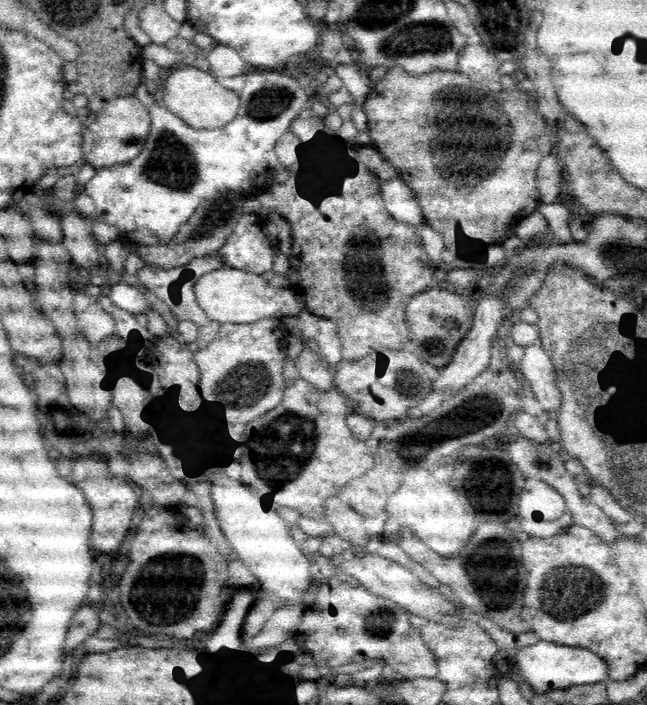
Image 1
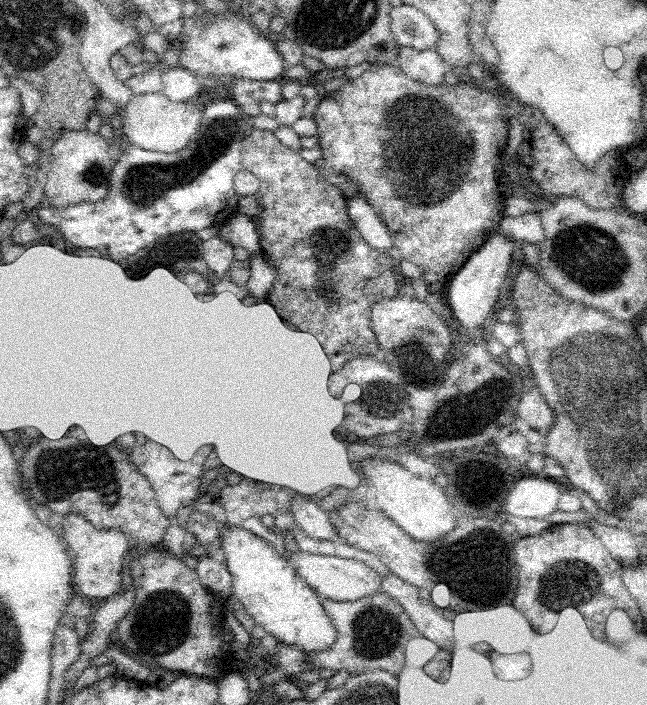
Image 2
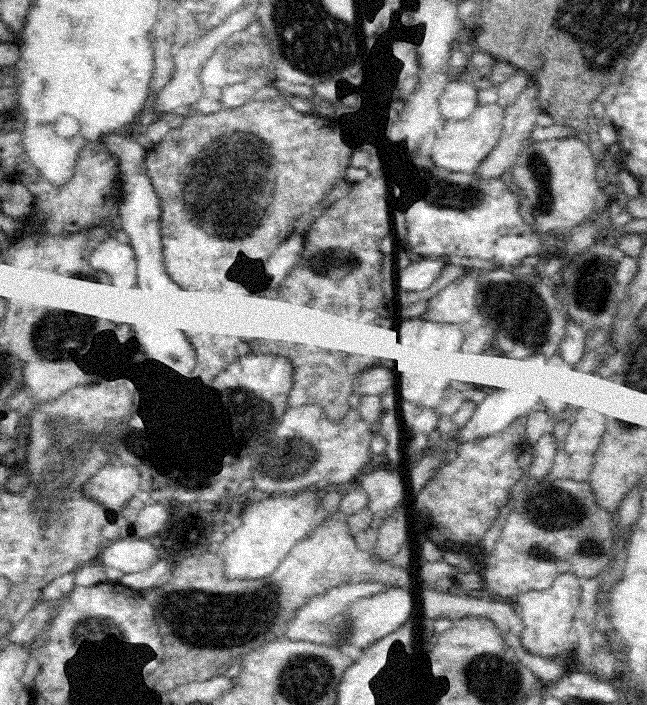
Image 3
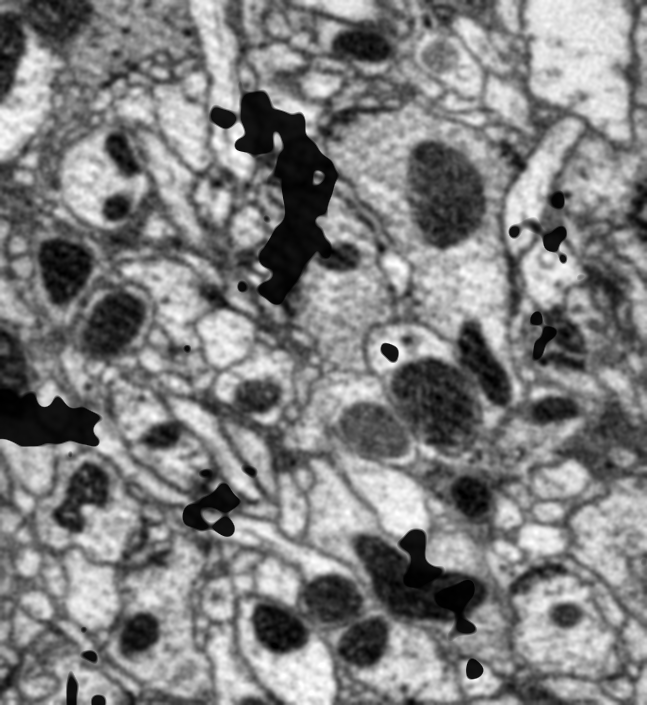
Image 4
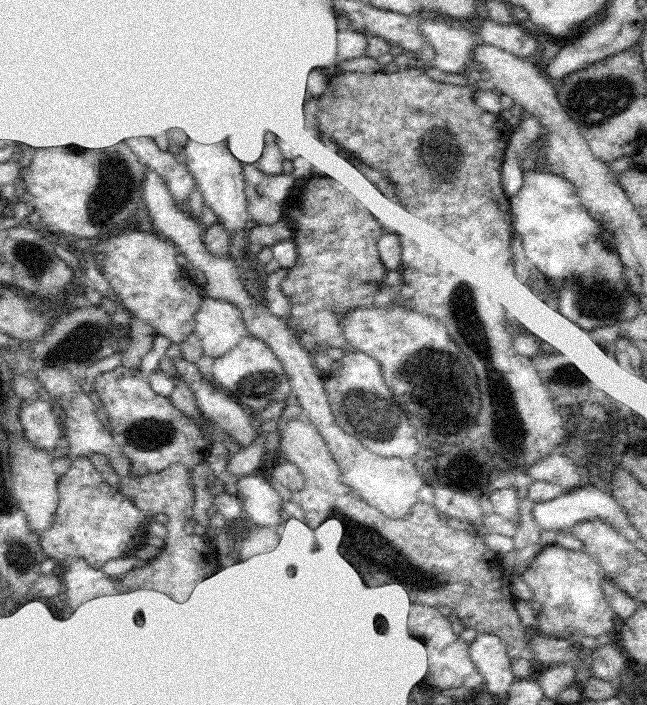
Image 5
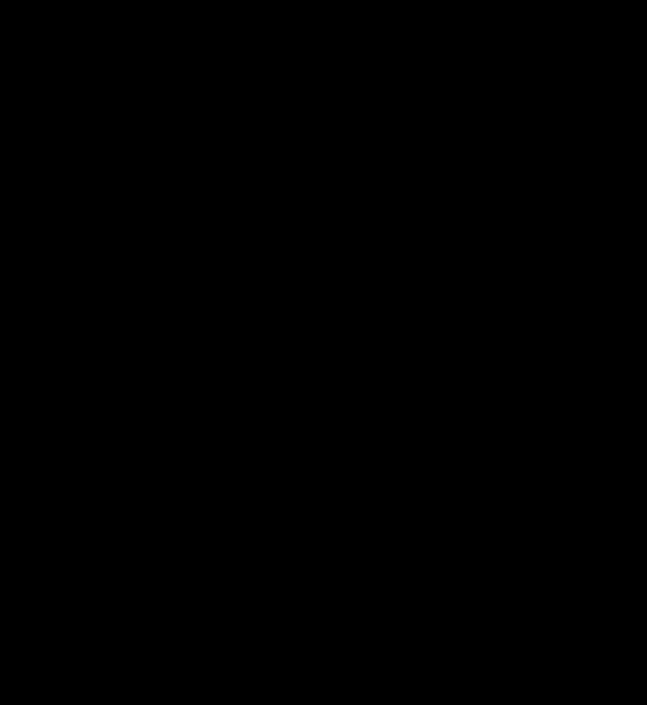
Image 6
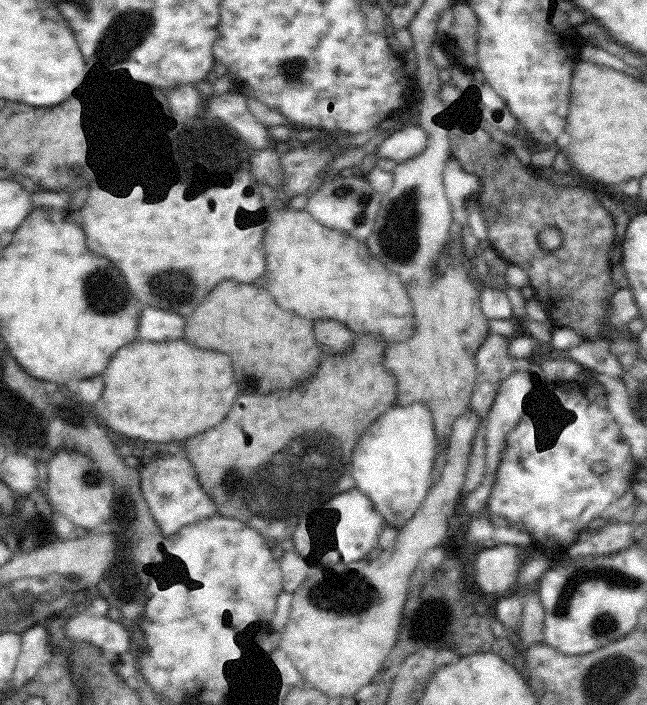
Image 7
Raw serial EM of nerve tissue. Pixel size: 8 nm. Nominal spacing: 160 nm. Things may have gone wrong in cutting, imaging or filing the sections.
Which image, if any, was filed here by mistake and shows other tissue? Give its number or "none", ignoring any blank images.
7

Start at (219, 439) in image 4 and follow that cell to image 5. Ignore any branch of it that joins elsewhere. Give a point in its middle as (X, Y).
(259, 500)

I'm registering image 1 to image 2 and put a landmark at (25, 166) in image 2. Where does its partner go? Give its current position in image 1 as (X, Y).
(68, 127)

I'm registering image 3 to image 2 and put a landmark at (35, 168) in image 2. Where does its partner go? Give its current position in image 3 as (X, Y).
(608, 176)

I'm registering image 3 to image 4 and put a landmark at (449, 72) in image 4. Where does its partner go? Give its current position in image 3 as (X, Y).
(226, 71)

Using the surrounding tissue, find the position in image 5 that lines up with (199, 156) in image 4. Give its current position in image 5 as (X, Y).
(175, 151)

